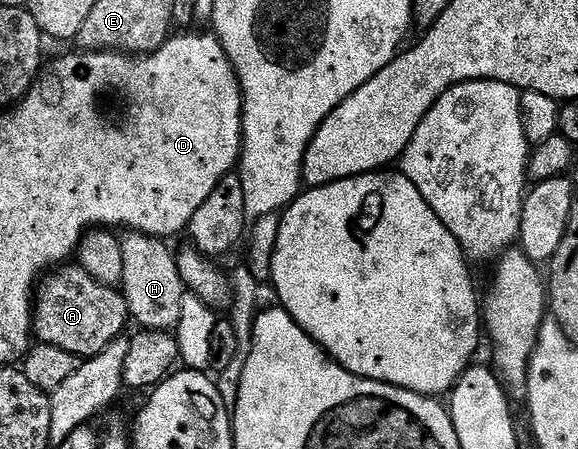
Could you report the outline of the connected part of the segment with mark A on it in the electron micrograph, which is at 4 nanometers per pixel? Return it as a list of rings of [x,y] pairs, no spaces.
[[[76,262],[54,267],[38,283],[33,301],[33,331],[36,343],[59,346],[67,354],[88,358],[99,354],[111,342],[122,339],[125,323],[130,323],[125,293],[95,282]]]

